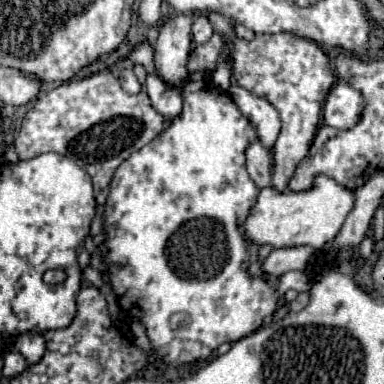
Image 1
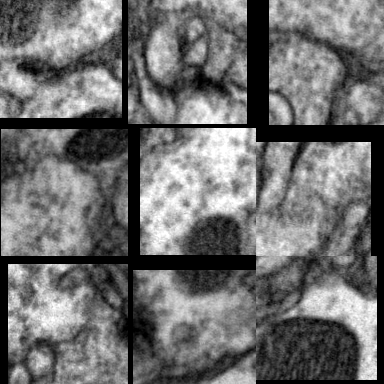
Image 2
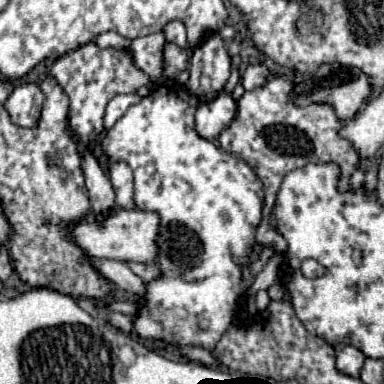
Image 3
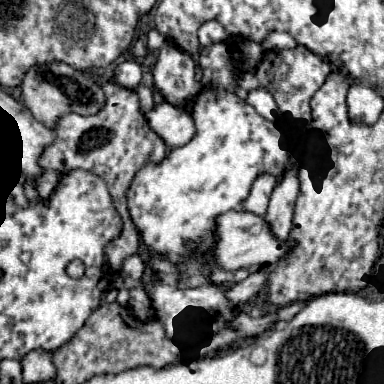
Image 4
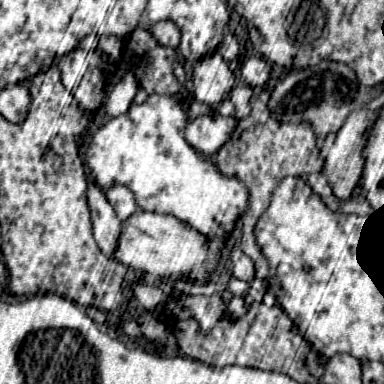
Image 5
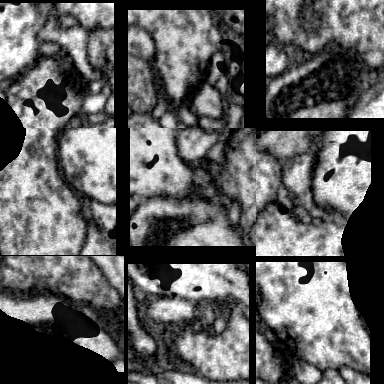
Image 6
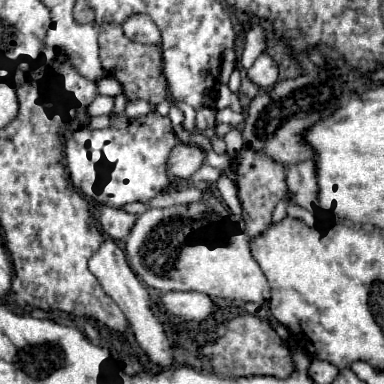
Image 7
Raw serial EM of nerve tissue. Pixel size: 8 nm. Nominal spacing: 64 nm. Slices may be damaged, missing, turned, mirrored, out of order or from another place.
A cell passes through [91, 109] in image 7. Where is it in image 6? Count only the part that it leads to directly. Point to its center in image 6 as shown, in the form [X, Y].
[95, 104]

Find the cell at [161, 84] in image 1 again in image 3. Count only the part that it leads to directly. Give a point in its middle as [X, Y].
[213, 117]

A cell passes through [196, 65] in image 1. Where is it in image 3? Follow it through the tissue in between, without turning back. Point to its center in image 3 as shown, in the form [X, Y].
[176, 59]

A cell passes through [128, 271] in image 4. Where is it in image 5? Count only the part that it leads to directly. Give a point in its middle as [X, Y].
[244, 267]

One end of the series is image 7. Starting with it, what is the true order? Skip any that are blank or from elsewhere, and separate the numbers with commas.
7, 6, 5, 4, 3, 2, 1

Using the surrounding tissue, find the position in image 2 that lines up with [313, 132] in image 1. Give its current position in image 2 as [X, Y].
[300, 146]

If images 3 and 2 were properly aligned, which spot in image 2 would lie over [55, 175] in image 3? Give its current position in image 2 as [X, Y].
[315, 189]

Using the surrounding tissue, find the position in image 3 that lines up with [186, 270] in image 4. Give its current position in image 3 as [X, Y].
[197, 270]

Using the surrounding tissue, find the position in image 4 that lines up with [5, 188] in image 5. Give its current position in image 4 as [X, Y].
[378, 188]

